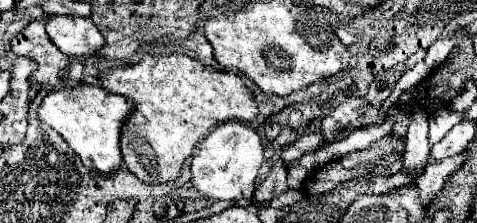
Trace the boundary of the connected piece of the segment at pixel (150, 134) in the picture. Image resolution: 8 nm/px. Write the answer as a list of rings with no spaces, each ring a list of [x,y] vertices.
[[[183,53],[157,57],[145,55],[135,65],[111,67],[99,73],[99,85],[111,93],[125,95],[135,105],[133,113],[125,119],[121,127],[121,155],[125,167],[145,183],[169,183],[177,179],[183,163],[187,161],[187,157],[191,157],[197,141],[201,141],[211,129],[215,129],[217,123],[229,119],[241,119],[251,123],[257,117],[253,93],[243,85],[239,75],[235,75],[233,71],[217,71],[213,67],[205,67],[201,61],[191,59]]]

